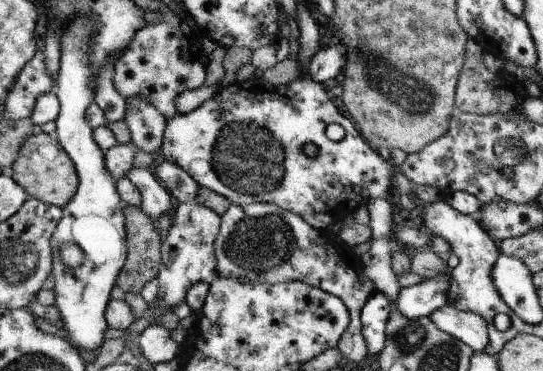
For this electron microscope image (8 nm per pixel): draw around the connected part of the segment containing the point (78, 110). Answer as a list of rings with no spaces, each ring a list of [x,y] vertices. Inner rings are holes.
[[[75,18],[65,30],[60,41],[59,56],[59,74],[57,74],[56,90],[53,91],[60,103],[60,114],[55,120],[56,133],[55,138],[59,140],[60,146],[67,152],[72,162],[76,164],[76,171],[80,174],[80,190],[77,195],[66,205],[63,210],[63,217],[56,232],[52,236],[52,246],[55,252],[55,265],[53,266],[53,280],[55,286],[55,304],[59,310],[60,328],[69,338],[70,343],[75,348],[81,350],[89,350],[89,352],[98,352],[102,348],[105,339],[105,331],[108,329],[108,322],[105,318],[109,304],[111,303],[111,291],[116,286],[120,274],[123,272],[125,262],[128,258],[128,242],[127,228],[125,227],[124,208],[125,204],[121,200],[120,191],[117,190],[117,179],[113,178],[113,174],[109,174],[108,164],[105,163],[105,153],[97,146],[95,140],[95,130],[89,126],[86,114],[88,108],[95,101],[96,90],[91,88],[91,80],[95,78],[93,75],[93,66],[91,66],[91,54],[89,54],[89,40],[95,34],[95,22],[93,18]],[[63,244],[77,244],[85,258],[83,264],[77,268],[69,268],[61,262],[59,248]]]

